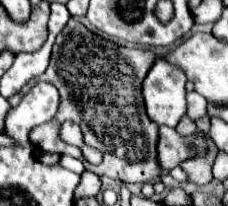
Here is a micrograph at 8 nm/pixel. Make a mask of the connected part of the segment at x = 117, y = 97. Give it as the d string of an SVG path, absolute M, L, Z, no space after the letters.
M71 17L69 23L65 25L65 29L55 39L53 55L51 55L51 63L49 63L47 71L41 77L37 77L39 81L47 81L57 87L59 97L61 97L57 115L51 121L47 121L45 125L33 127L29 133L29 141L35 147L39 147L41 151L71 155L71 157L85 161L79 147L71 147L59 139L59 125L69 119L69 121L79 123L79 127L83 129L83 135L85 135L85 143L103 153L101 165L91 165L85 161L87 171L93 171L95 175L107 175L107 177L113 177L113 179L125 181L125 183L147 183L151 179L165 175L167 171L163 171L157 163L157 129L159 127L153 125L153 121L149 121L149 117L145 113L143 95L141 95L141 83L143 83L145 75L149 73L151 65L155 63L155 59L157 57L151 49L115 45L115 43L91 33L85 25L81 25L77 19Z

